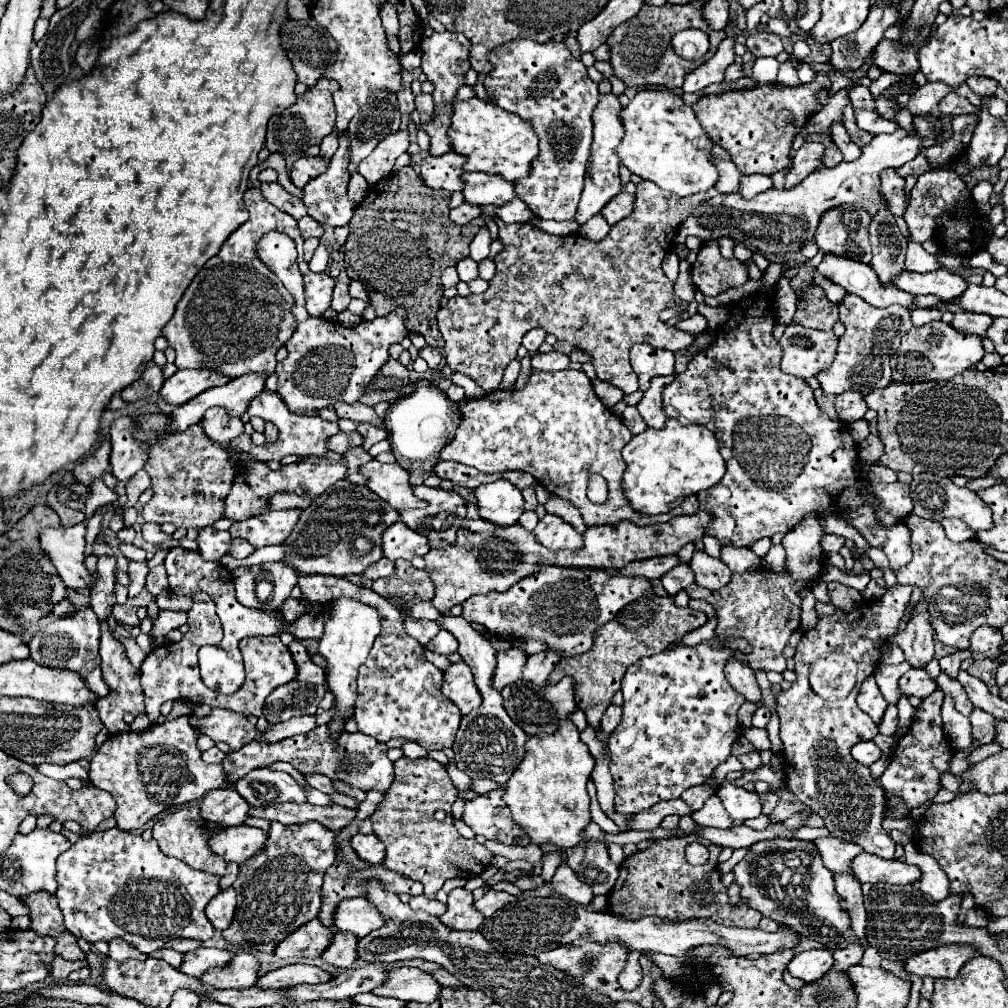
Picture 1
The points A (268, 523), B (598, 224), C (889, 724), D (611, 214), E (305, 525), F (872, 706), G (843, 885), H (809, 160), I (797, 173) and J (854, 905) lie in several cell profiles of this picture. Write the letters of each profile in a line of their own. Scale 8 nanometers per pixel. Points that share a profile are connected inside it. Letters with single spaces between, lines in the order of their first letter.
A
B
C
D
E
F
G J
H I

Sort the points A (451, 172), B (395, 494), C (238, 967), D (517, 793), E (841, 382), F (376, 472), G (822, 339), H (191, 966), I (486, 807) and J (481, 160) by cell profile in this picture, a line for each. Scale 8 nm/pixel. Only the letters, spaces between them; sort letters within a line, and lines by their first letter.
A
B F
C
D
E
G
H
I
J

